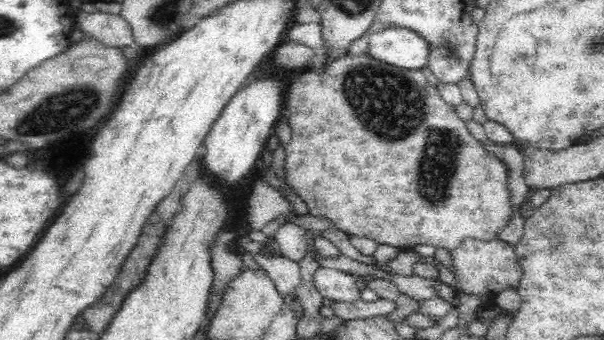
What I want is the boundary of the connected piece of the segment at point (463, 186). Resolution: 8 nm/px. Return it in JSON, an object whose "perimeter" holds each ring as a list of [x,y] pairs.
{"perimeter":[[[369,54],[340,57],[331,65],[322,67],[318,72],[302,70],[294,75],[285,94],[284,114],[282,115],[291,129],[291,143],[285,148],[284,181],[308,207],[308,215],[326,217],[334,223],[336,229],[349,236],[370,236],[378,243],[388,243],[400,248],[414,249],[414,245],[432,245],[434,249],[450,251],[466,236],[490,240],[497,236],[498,230],[510,215],[509,193],[506,189],[507,169],[495,156],[486,151],[483,143],[472,137],[456,110],[448,105],[436,87],[426,81],[424,73],[418,69],[408,70],[384,64]]]}

